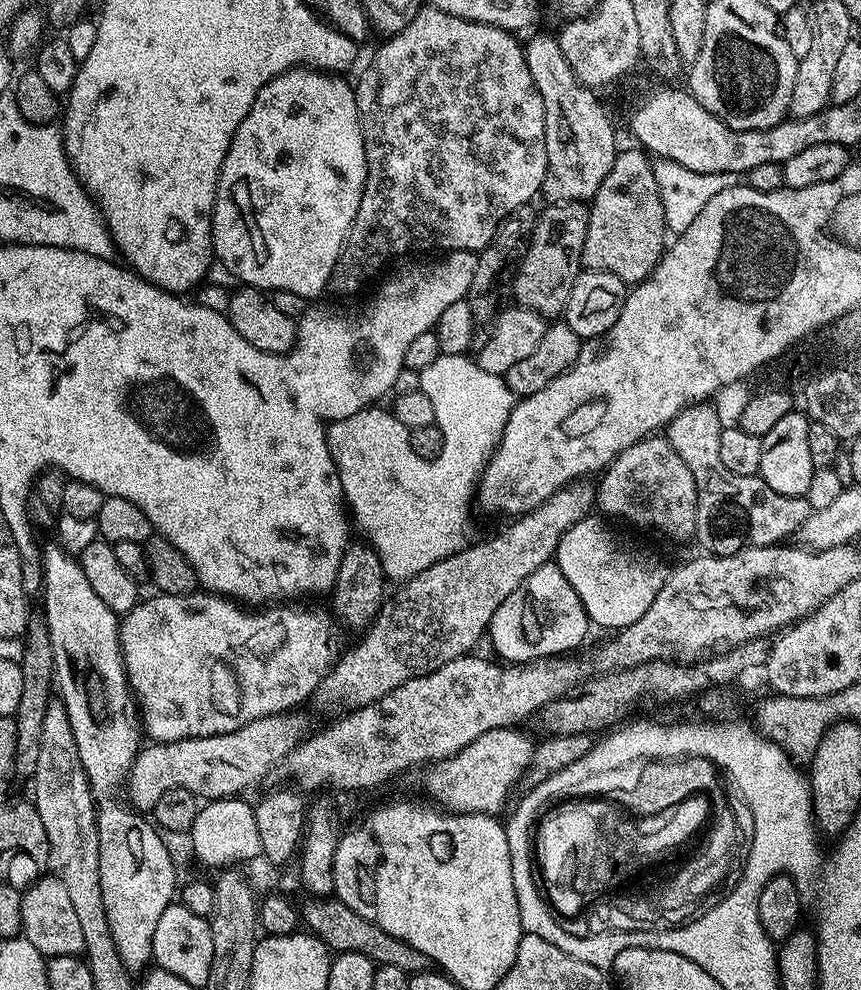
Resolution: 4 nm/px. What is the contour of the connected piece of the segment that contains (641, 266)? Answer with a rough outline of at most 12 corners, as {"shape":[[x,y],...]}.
{"shape":[[621,151],[588,208],[581,265],[635,286],[666,251],[643,151]]}

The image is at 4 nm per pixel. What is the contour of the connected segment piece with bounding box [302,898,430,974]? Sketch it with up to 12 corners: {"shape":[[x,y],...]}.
{"shape":[[338,898],[303,905],[309,933],[333,953],[427,972],[426,954]]}

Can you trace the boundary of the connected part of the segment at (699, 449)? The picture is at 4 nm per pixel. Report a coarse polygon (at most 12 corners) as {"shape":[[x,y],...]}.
{"shape":[[695,402],[666,424],[694,474],[695,543],[733,556],[795,537],[807,496],[739,476],[720,416]]}

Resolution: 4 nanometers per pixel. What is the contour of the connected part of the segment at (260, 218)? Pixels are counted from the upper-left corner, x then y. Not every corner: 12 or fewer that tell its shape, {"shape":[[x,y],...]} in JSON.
{"shape":[[278,74],[216,183],[239,283],[315,298],[362,202],[356,88]]}

